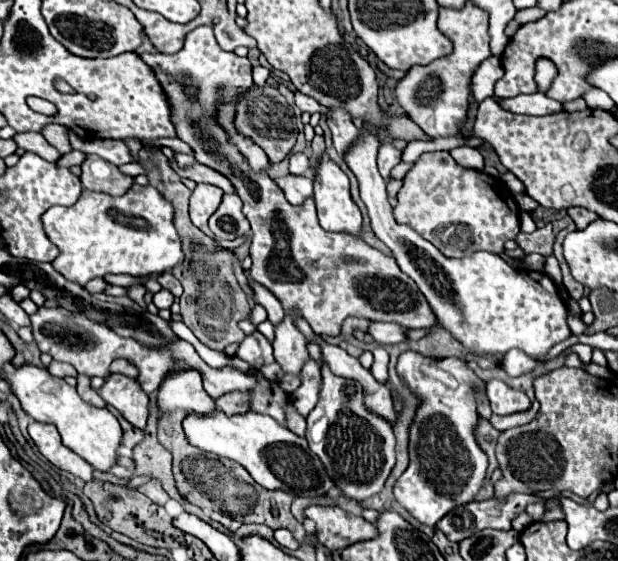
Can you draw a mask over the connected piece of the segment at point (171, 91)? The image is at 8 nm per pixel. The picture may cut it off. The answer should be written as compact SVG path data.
M206 26L192 30L184 40L184 48L176 54L142 52L140 58L154 72L170 102L170 122L174 122L176 138L192 148L196 162L224 174L242 198L242 212L252 226L250 276L266 286L284 308L284 320L276 324L272 346L274 358L286 374L300 374L300 366L308 358L308 338L296 328L296 316L302 316L314 334L328 336L338 336L348 316L396 322L408 328L432 328L438 324L424 294L398 268L394 258L384 256L352 234L322 230L312 198L306 198L300 206L288 204L276 182L262 170L254 172L230 142L230 136L218 124L216 112L222 102L254 86L248 58L224 52Z

